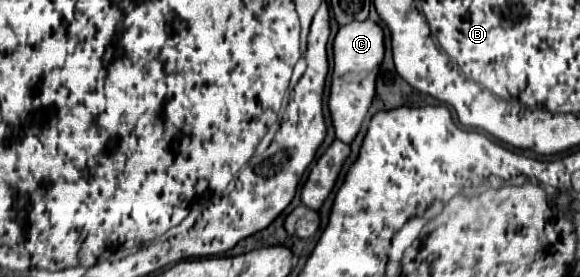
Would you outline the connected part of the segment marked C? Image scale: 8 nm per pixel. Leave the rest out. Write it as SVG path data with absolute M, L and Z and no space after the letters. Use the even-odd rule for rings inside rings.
M352 21L340 27L334 39L334 73L332 73L332 91L330 91L330 113L336 137L344 143L352 143L358 135L362 121L376 95L376 77L384 59L384 31L378 23Z

